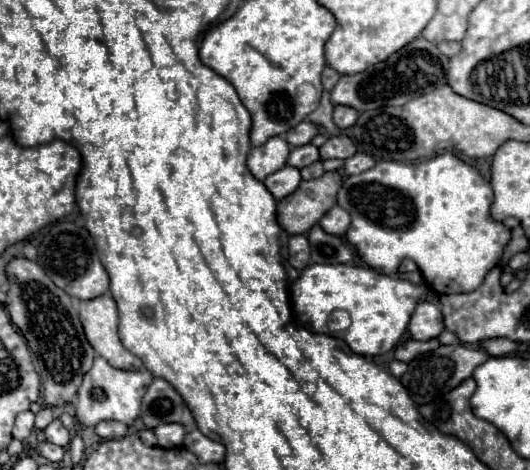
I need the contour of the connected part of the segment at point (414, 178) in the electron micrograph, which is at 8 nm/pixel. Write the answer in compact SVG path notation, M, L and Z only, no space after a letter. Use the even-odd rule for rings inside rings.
M441 153L421 163L381 161L365 173L347 177L337 195L337 203L351 215L347 239L355 245L359 257L369 267L393 275L401 259L413 259L421 269L425 283L441 295L471 293L479 289L511 241L511 229L489 217L491 201L493 189L489 181L475 167L461 161L453 153Z

